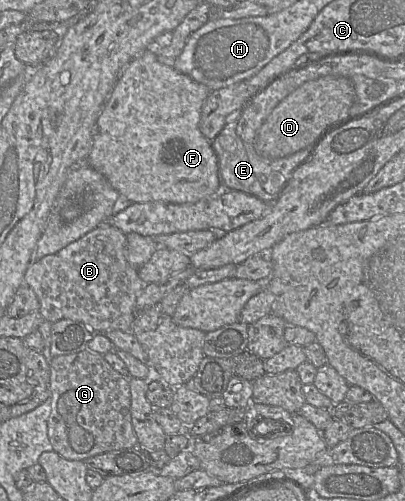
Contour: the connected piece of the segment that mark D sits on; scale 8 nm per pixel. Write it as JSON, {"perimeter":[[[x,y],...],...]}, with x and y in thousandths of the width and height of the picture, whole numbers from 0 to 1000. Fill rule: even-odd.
{"perimeter":[[[805,152],[751,166],[684,210],[642,253],[627,281],[632,303],[686,317],[773,291],[812,253],[859,234],[874,202],[877,178],[862,156]]]}

